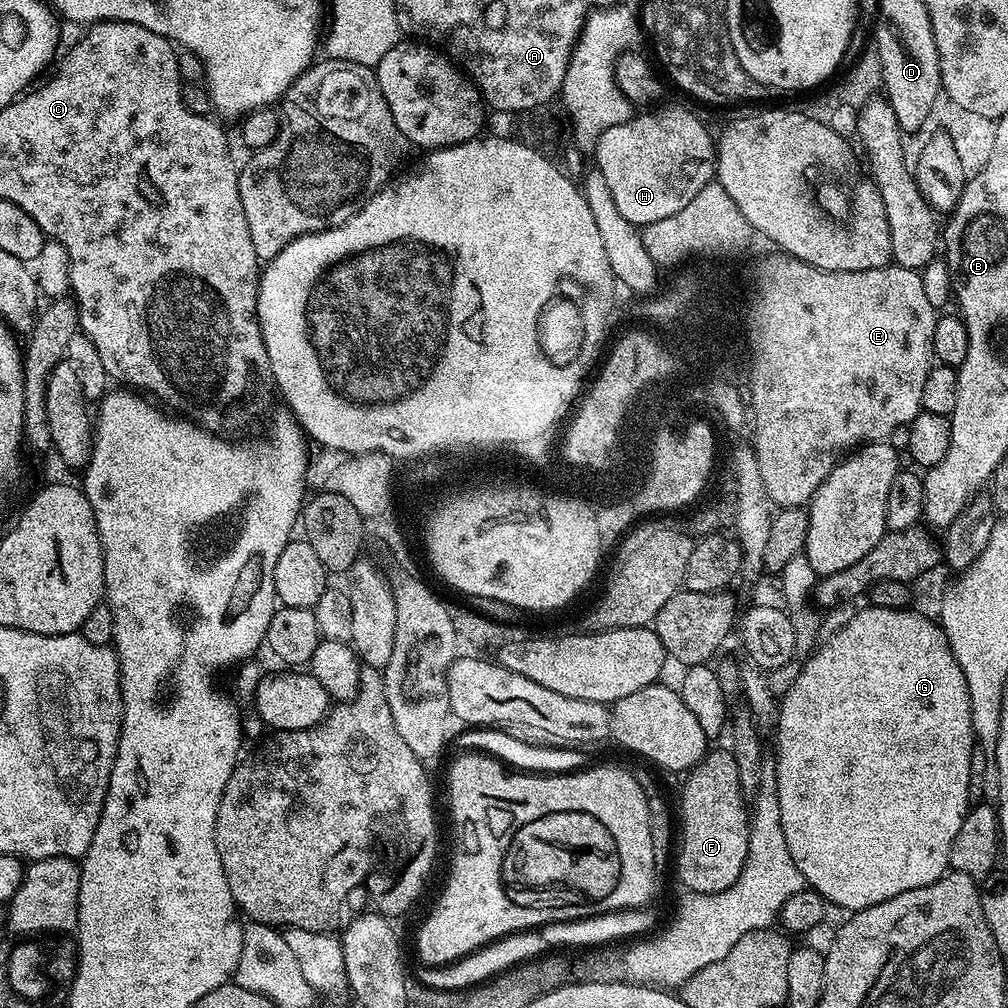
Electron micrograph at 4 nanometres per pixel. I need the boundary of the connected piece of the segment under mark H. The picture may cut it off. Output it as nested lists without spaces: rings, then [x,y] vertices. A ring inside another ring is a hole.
[[[653,107],[621,125],[611,126],[597,142],[594,155],[595,167],[599,168],[610,188],[618,212],[632,224],[643,226],[653,224],[670,214],[678,214],[698,190],[702,190],[713,179],[716,171],[716,144],[708,128],[688,108]]]

